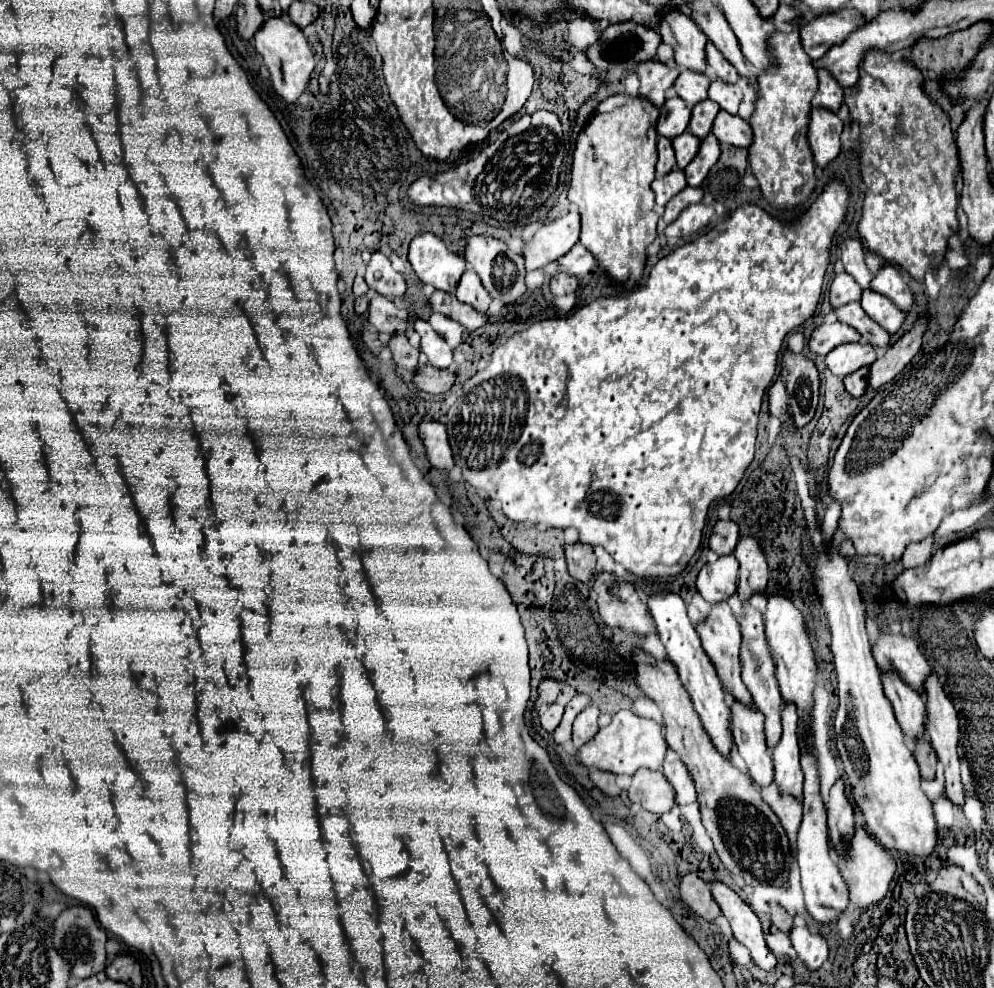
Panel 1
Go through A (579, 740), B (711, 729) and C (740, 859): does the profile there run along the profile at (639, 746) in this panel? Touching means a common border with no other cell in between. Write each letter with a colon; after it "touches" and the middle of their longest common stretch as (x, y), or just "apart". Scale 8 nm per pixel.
A: touches (589, 740)
B: apart
C: touches (664, 736)

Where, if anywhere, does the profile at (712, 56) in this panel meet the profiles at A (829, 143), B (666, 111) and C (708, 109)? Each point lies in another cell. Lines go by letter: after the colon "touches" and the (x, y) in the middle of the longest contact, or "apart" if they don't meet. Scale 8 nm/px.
A: apart
B: apart
C: apart

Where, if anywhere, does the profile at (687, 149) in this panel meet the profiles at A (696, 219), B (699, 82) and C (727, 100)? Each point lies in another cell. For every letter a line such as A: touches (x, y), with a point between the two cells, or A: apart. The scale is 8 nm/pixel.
A: apart
B: apart
C: apart

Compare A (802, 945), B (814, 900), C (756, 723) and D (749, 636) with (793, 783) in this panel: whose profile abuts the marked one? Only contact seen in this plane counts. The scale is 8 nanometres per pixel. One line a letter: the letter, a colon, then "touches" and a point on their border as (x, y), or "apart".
A: apart
B: touches (803, 775)
C: touches (773, 766)
D: touches (781, 727)

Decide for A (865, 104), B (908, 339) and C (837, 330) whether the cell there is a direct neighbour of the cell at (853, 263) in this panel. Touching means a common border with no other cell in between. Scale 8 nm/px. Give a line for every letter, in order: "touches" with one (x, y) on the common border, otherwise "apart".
A: touches (861, 241)
B: apart
C: apart

